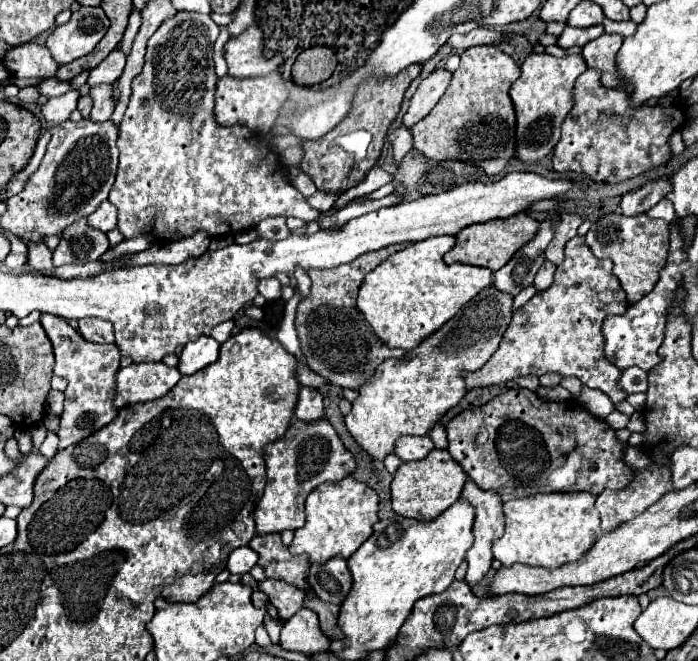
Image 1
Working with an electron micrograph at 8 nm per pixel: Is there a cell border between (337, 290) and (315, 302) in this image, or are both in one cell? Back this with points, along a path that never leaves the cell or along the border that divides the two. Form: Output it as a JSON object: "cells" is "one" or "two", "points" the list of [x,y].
{"cells":"one","points":[[326,296]]}

